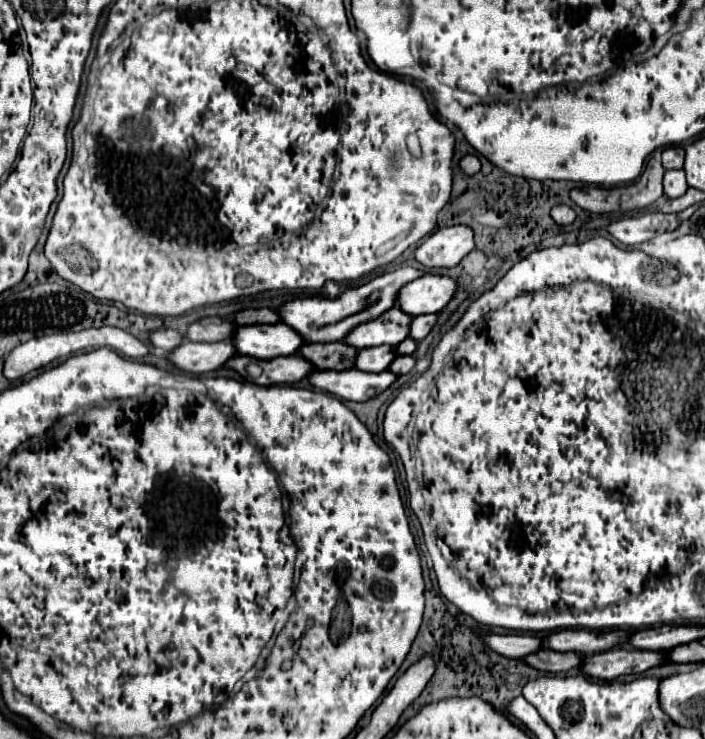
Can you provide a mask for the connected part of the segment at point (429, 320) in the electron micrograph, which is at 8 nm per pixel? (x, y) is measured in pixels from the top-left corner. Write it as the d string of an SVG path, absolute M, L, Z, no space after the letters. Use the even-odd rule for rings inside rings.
M422 314L422 316L416 316L412 320L412 326L410 326L410 336L414 340L418 340L418 342L424 340L430 334L430 330L434 328L436 322L438 322L438 314Z

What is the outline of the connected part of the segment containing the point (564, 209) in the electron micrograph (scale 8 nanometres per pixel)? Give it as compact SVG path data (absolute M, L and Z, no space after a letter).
M554 206L552 208L552 218L556 224L572 224L576 214L570 206Z

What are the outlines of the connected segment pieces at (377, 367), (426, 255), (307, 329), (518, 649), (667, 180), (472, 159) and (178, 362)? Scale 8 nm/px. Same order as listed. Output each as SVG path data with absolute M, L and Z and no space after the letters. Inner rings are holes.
M376 346L376 348L364 348L356 356L356 368L364 372L384 372L396 358L396 348L392 346Z
M458 224L436 230L426 242L416 248L414 258L426 268L452 268L470 250L474 250L472 228Z
M386 274L384 276L378 276L374 280L370 280L368 284L362 284L358 288L348 288L342 292L342 296L338 298L320 298L320 296L314 296L314 298L298 298L298 300L292 300L292 302L286 302L278 314L280 314L280 320L288 326L292 326L294 330L300 332L300 336L306 340L306 342L312 342L312 330L320 330L320 326L326 326L326 324L332 324L332 322L340 322L340 318L348 318L360 310L366 310L368 306L372 306L372 302L376 302L376 298L380 298L380 292L384 290L384 286L388 286L388 278Z
M490 634L484 636L484 642L498 654L508 658L524 658L528 654L536 654L542 648L542 638L538 636L516 636L516 634Z
M666 170L664 172L664 194L668 198L678 198L688 190L684 170Z
M464 156L460 160L460 168L466 172L466 174L476 174L480 170L480 160L476 156Z
M186 340L172 354L168 354L168 360L186 372L204 374L204 372L222 368L224 362L234 356L238 356L238 354L236 354L236 346L232 346L232 342L204 344L204 342Z

